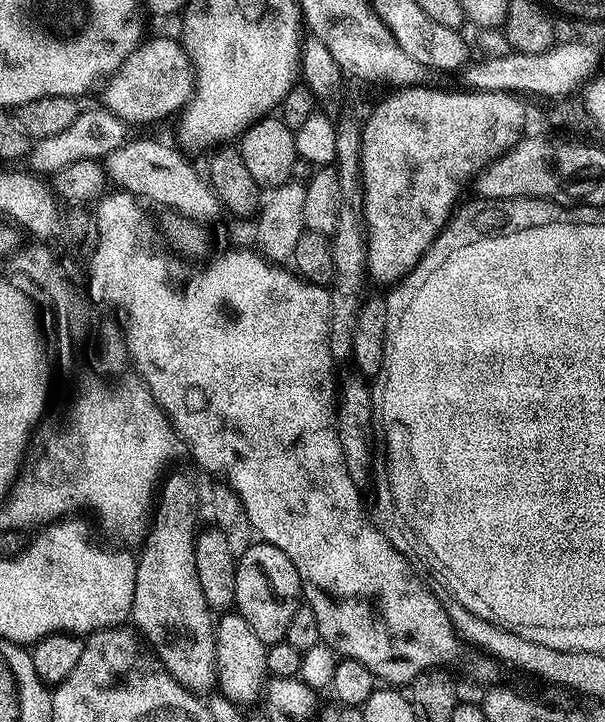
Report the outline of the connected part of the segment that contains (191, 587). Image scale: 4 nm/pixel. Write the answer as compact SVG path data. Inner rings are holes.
M169 471L163 477L162 483L158 488L158 495L154 500L154 511L150 516L150 523L147 525L146 532L148 537L144 540L144 549L138 552L136 556L136 577L134 578L134 602L132 603L131 623L134 625L135 631L139 632L141 637L146 641L149 648L155 652L156 657L166 666L166 670L174 677L183 688L197 694L208 694L217 687L216 682L216 629L214 627L214 612L209 608L206 602L206 594L202 594L202 586L198 583L198 566L194 566L194 546L196 545L196 533L198 531L198 523L196 519L202 516L202 508L200 512L200 496L196 493L196 484L184 472Z

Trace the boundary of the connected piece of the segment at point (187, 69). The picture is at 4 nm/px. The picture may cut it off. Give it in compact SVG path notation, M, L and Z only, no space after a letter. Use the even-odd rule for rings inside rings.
M152 40L137 47L131 59L107 85L106 107L129 126L164 120L187 105L196 91L196 74L184 45L176 40Z

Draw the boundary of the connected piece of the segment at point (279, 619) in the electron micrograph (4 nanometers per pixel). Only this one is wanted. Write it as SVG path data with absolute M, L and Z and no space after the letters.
M253 542L246 554L237 559L234 594L235 611L246 618L246 622L250 622L250 630L254 630L254 634L258 634L266 646L284 639L294 613L302 603L302 589L294 562L290 562L290 558L286 558L278 546L263 542Z

